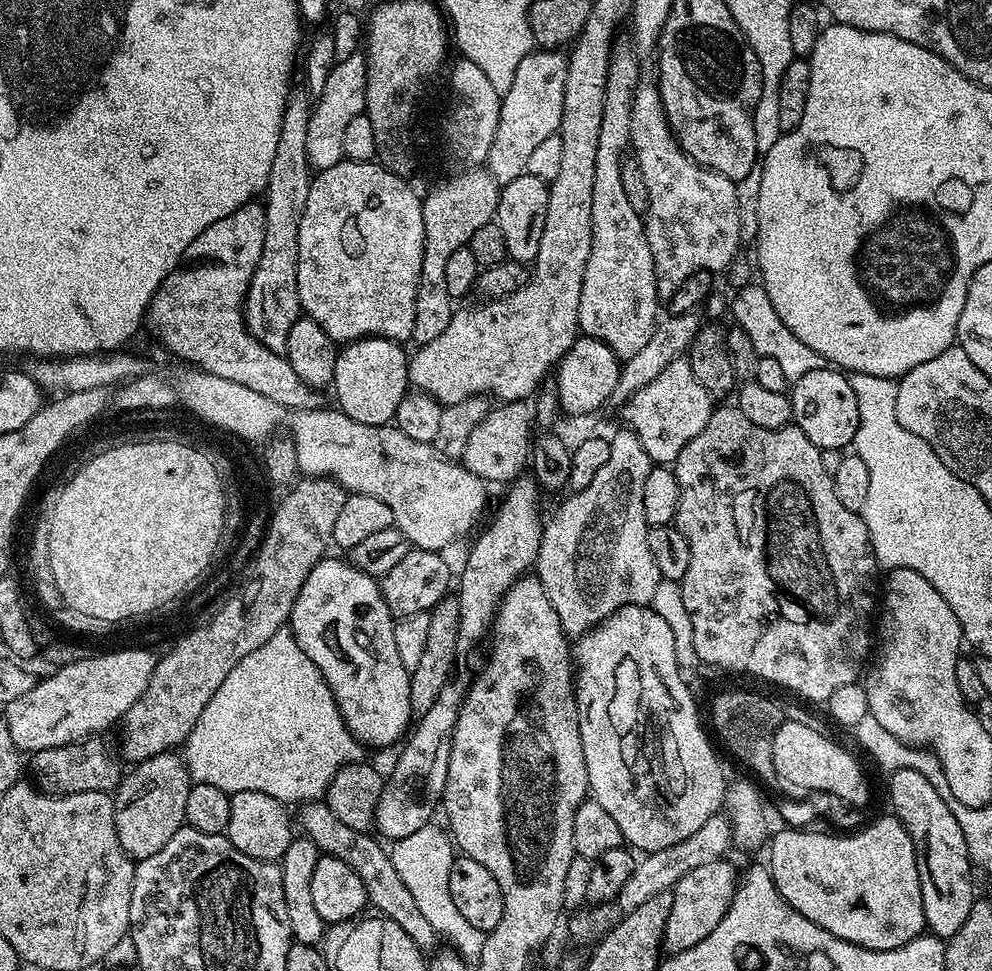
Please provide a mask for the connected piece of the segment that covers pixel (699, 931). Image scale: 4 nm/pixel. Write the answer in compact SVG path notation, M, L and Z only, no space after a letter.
M728 858L711 860L706 866L698 866L698 870L690 870L686 878L676 883L671 889L672 905L670 906L670 918L666 918L666 930L664 931L663 951L671 954L681 952L690 946L698 946L718 922L726 914L730 902L736 893L738 883L738 872L732 869Z

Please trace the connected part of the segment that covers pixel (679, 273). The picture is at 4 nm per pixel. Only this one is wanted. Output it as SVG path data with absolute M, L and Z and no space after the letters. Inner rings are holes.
M641 82L636 85L636 93L632 99L630 138L631 151L636 151L634 162L642 170L642 178L646 181L648 210L644 229L646 238L650 242L650 254L654 258L656 295L661 301L667 302L672 299L674 290L678 290L678 286L682 286L682 282L690 278L690 274L695 272L719 274L731 266L736 251L739 250L740 244L742 245L736 181L718 174L712 168L703 168L680 147L676 135L668 125L660 89L655 83Z

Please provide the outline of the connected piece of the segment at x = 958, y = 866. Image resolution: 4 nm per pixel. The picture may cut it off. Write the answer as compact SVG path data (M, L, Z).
M900 768L891 773L890 779L892 781L888 784L888 800L892 803L891 811L910 834L910 842L916 851L927 931L941 938L953 936L962 922L966 922L966 914L970 914L974 899L974 865L968 857L966 838L962 838L958 821L954 814L950 814L946 802L942 802L938 790L934 790L934 786L930 786L930 782L924 775L918 774L918 770Z

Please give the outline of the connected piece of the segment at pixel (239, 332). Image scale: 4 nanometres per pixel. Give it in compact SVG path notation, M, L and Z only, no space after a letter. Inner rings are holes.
M263 203L244 204L234 210L226 218L218 218L214 226L206 226L194 242L185 250L180 259L180 266L160 283L159 290L148 303L146 313L147 327L156 331L156 336L177 356L185 360L188 366L195 366L199 371L209 372L218 378L226 378L230 382L238 382L238 386L246 386L246 390L254 390L265 398L272 399L287 408L307 410L321 407L321 393L315 388L306 386L298 374L294 374L294 366L290 366L287 356L266 350L258 338L248 333L248 325L244 322L244 301L248 298L248 287L254 278L254 270L258 266L258 258L262 254L262 241L266 235L266 218Z

